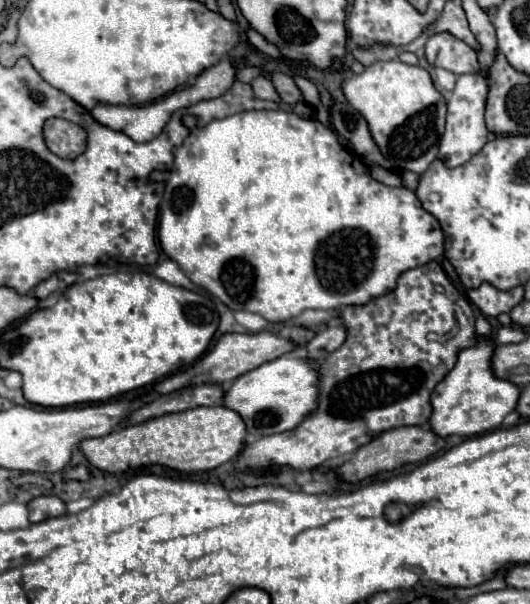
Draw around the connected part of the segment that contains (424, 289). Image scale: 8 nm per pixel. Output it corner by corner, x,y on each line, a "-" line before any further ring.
437,261
409,269
397,281
397,287
365,305
349,305
341,311
347,327
347,341
321,363
321,395
319,407
297,429
279,435
267,435
259,441
247,443
239,455
237,469
263,471
271,465
289,465
297,471
315,469
327,461
349,455
351,451
367,445
377,435
403,427
425,425
431,417
431,393
435,385
453,369
457,353
475,345
475,311
467,295
461,293
445,275

